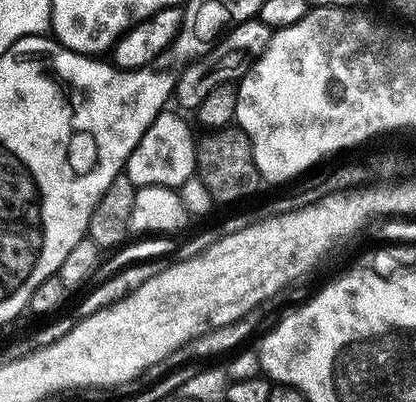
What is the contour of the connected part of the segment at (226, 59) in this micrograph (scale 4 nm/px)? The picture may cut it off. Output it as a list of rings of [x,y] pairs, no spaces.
[[[260,18],[244,20],[243,23],[230,28],[217,41],[217,47],[213,51],[186,63],[182,67],[185,69],[180,69],[175,89],[175,100],[189,110],[196,110],[203,102],[203,98],[207,98],[207,94],[211,94],[216,88],[224,88],[240,81],[241,77],[257,63],[258,58],[269,49],[273,34],[274,29],[267,27]]]

